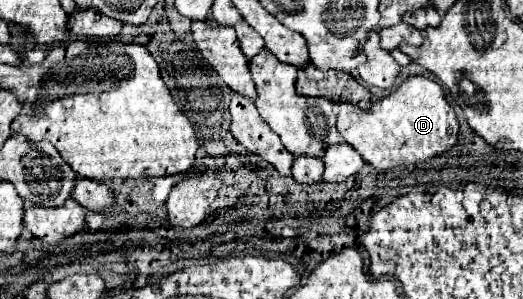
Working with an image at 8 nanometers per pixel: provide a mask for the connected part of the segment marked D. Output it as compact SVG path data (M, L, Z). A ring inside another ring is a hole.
M412 75L406 81L402 81L398 87L390 91L390 95L378 99L372 103L370 109L360 109L352 103L338 103L338 121L336 121L338 133L346 143L350 143L366 163L374 165L376 169L392 169L396 165L412 165L426 161L434 155L442 155L448 151L458 137L458 121L454 115L452 105L446 101L442 87L422 75Z

